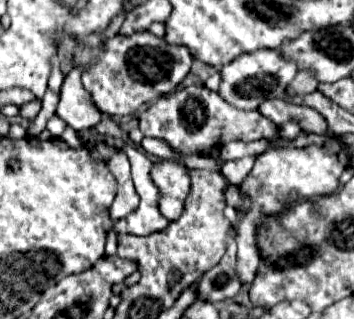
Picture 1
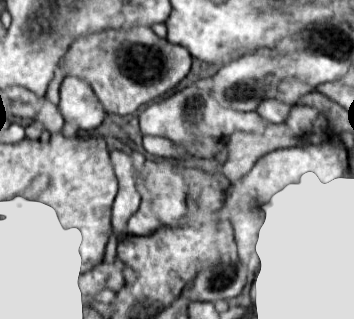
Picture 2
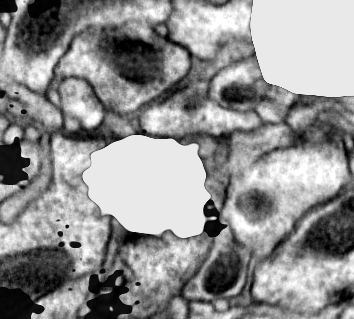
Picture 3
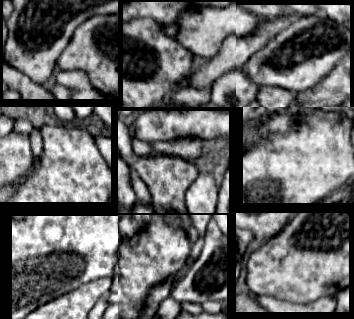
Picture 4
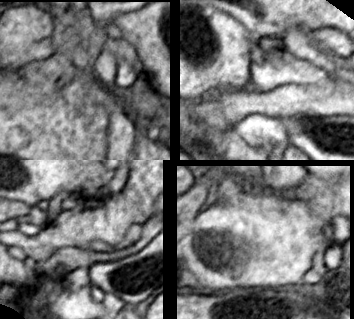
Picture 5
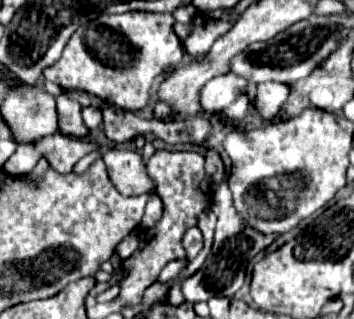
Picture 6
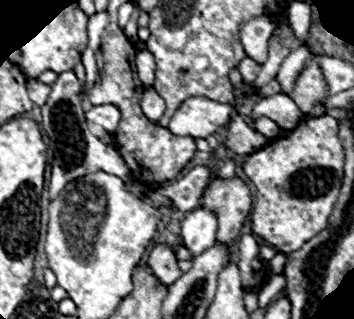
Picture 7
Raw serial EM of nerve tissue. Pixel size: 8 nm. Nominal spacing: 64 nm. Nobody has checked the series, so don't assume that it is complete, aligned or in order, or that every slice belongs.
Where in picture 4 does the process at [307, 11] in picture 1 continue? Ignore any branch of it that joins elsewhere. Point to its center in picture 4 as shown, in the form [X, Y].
[201, 29]

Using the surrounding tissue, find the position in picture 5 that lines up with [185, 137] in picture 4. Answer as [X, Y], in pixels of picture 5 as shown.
[208, 147]

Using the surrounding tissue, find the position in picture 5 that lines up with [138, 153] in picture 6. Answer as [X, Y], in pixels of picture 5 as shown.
[142, 133]

